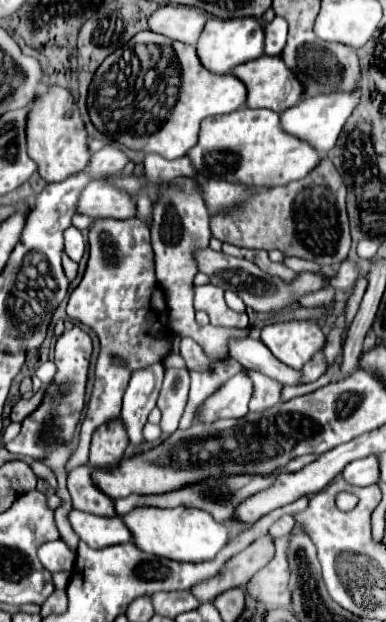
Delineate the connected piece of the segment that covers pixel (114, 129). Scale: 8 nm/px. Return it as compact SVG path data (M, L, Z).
M143 30L135 34L127 46L117 48L101 62L101 66L93 74L93 80L87 92L87 112L93 126L113 142L129 150L139 150L143 154L155 152L167 160L175 160L185 156L187 150L193 148L193 144L197 142L197 132L203 118L213 114L233 112L245 106L245 98L247 98L245 84L233 74L219 76L205 70L193 46L173 42L161 34Z

